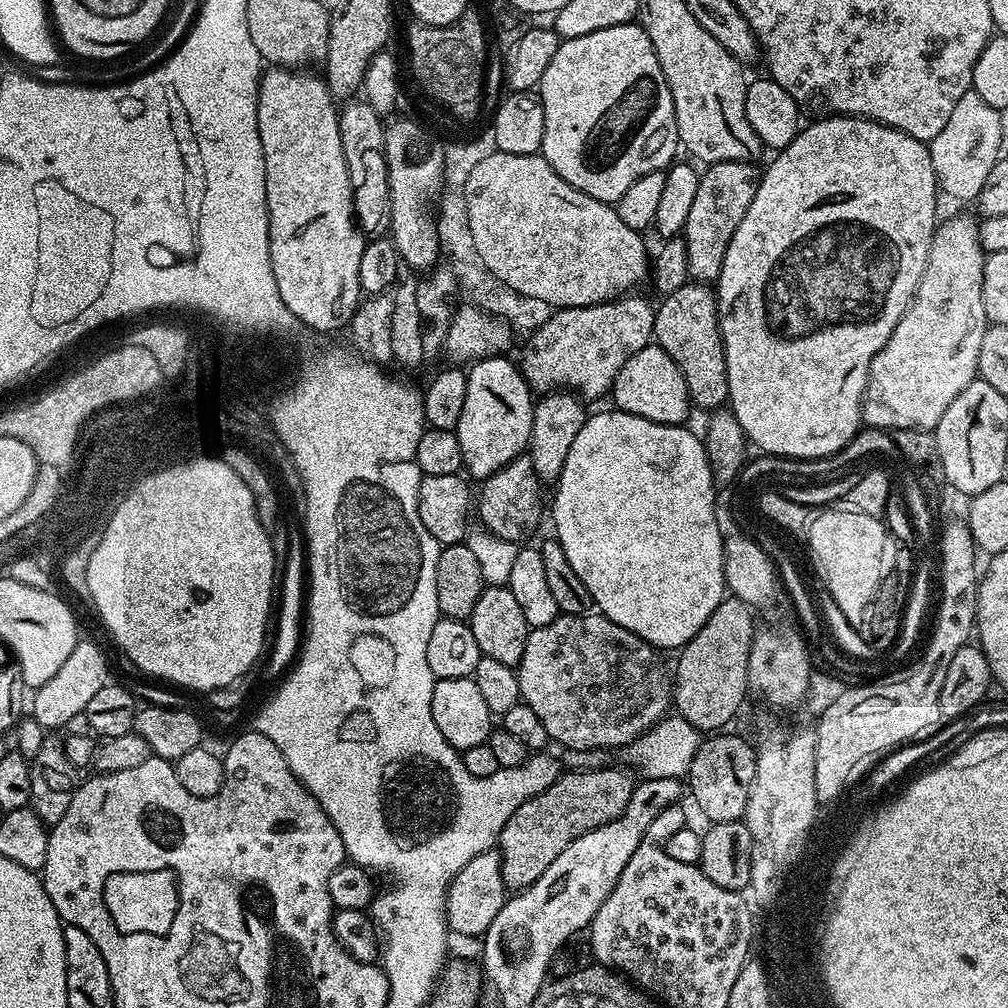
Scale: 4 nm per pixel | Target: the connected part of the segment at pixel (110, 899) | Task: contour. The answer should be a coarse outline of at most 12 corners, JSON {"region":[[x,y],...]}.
{"region":[[112,876],[106,914],[120,936],[167,934],[178,876]]}

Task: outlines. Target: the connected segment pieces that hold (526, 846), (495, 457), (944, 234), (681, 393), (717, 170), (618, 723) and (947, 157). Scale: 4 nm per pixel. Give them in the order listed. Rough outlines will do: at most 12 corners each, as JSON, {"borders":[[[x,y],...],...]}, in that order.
{"borders":[[[565,771],[498,837],[505,889],[529,888],[574,838],[614,822],[631,771]],[[504,354],[467,369],[469,477],[525,455],[534,393]],[[975,219],[943,221],[868,367],[867,427],[935,430],[990,326]],[[659,344],[618,370],[610,400],[622,412],[683,425],[682,370]],[[755,163],[700,172],[682,233],[688,275],[711,285],[760,185]],[[603,614],[528,633],[553,745],[620,750],[669,715],[651,644]],[[970,90],[928,144],[941,193],[975,201],[1002,156],[1000,113]]]}

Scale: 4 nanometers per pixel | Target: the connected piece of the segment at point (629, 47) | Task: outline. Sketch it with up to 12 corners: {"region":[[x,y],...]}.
{"region":[[633,22],[558,46],[540,147],[615,205],[681,143]]}

